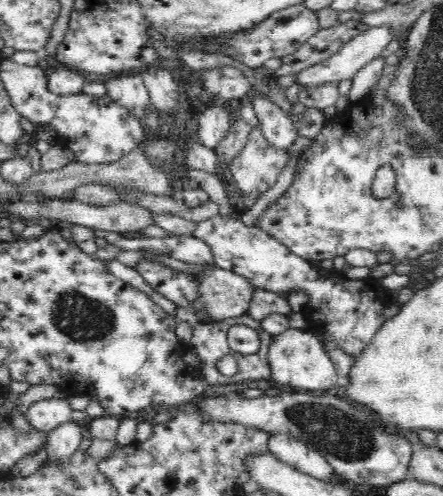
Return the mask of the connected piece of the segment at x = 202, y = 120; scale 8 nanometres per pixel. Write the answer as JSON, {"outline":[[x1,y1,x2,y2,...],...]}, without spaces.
{"outline":[[215,100,198,116,199,128,196,139,209,149,214,150,221,143,230,127,228,108,228,103]]}

